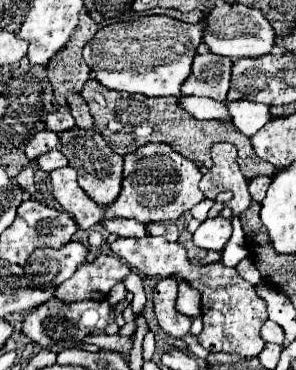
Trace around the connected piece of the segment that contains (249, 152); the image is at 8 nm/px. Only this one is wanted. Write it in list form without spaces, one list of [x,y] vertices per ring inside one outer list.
[[[91,78],[81,90],[81,96],[89,104],[91,116],[95,118],[93,130],[97,130],[97,134],[101,134],[105,138],[107,146],[121,156],[127,156],[149,142],[165,142],[175,152],[185,156],[187,160],[201,162],[205,168],[209,168],[211,166],[211,162],[209,162],[211,146],[217,142],[229,142],[229,144],[237,146],[237,150],[239,150],[239,166],[247,180],[251,180],[259,174],[273,176],[277,170],[273,164],[257,158],[257,154],[251,146],[251,140],[247,136],[243,136],[231,122],[221,122],[221,120],[203,120],[201,122],[201,120],[189,116],[179,106],[177,98],[151,98],[151,96],[143,96],[143,94],[119,94],[115,90],[107,90],[101,84],[93,84],[93,82],[97,82],[97,80]]]

